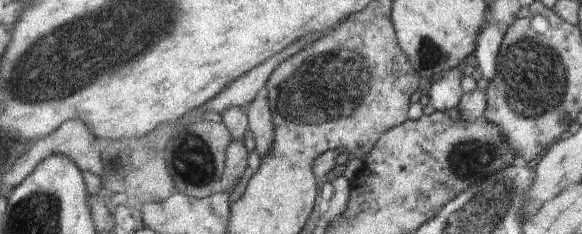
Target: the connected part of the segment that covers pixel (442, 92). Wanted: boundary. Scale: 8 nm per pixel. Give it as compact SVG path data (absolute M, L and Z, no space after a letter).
M458 65L452 68L449 74L444 74L435 83L432 83L429 95L429 102L434 106L436 111L444 114L448 109L458 106L463 95L461 87L461 78L466 76L470 70L470 65Z

